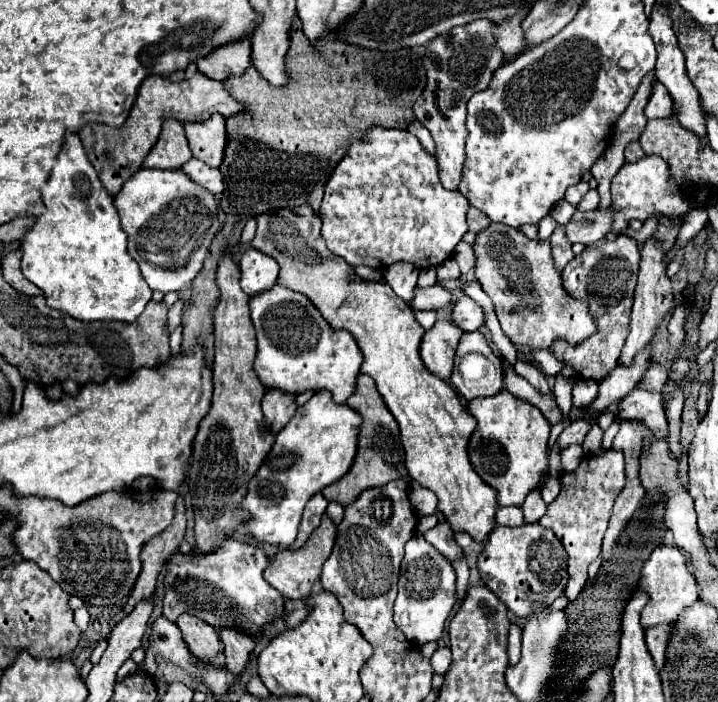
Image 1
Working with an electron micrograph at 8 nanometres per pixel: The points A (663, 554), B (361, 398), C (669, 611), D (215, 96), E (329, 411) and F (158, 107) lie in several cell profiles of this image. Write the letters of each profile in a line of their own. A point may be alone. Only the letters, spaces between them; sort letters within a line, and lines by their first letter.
A C
B
D F
E

